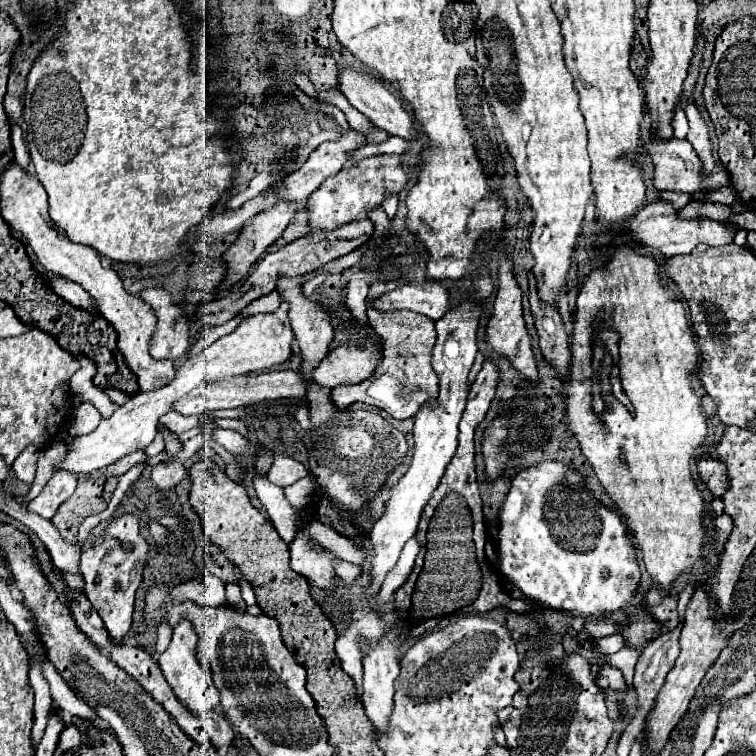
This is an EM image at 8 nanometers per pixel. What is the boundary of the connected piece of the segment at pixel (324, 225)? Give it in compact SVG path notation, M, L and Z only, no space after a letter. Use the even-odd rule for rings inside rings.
M376 155L362 159L360 163L346 163L334 177L326 179L310 197L310 225L314 229L332 231L344 223L350 223L362 213L368 213L374 207L380 207L384 201L384 193L398 193L408 181L408 173L400 167L398 155Z

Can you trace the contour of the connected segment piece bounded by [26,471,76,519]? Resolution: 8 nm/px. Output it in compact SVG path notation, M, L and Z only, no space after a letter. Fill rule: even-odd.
M56 471L54 477L42 489L42 493L32 499L26 509L44 519L52 519L56 509L60 507L60 481L76 481L76 475L70 475L70 471Z

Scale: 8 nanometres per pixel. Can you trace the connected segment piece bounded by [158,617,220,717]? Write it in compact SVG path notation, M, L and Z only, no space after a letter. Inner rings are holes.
M182 617L178 621L178 627L174 627L174 635L172 635L172 641L168 645L168 649L160 655L158 663L162 667L162 673L166 675L166 681L168 685L172 687L172 691L176 693L176 697L190 709L194 711L196 715L204 717L206 713L210 713L212 709L216 709L220 705L220 695L218 695L218 689L214 687L212 679L210 679L210 673L206 673L206 669L198 663L198 657L196 657L196 649L198 649L198 635L194 635L194 625Z

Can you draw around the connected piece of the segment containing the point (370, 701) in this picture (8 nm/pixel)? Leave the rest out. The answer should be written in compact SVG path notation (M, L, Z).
M388 629L388 633L384 633L384 637L372 645L366 651L364 657L364 679L362 679L362 703L366 709L368 719L372 721L372 725L376 727L378 733L384 733L386 727L390 725L390 715L394 711L394 681L400 673L400 661L396 659L396 643L394 643L394 633Z

